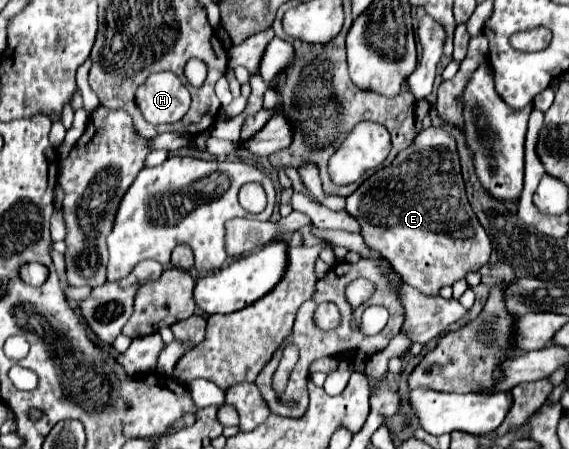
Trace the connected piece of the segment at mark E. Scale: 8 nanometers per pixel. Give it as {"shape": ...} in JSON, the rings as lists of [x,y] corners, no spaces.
{"shape":[[[430,126],[418,132],[414,142],[402,150],[390,166],[376,170],[346,198],[346,210],[360,222],[366,246],[380,252],[404,282],[424,296],[438,296],[442,286],[462,280],[468,270],[482,268],[492,252],[492,242],[472,212],[464,192],[456,140],[444,128]]]}

